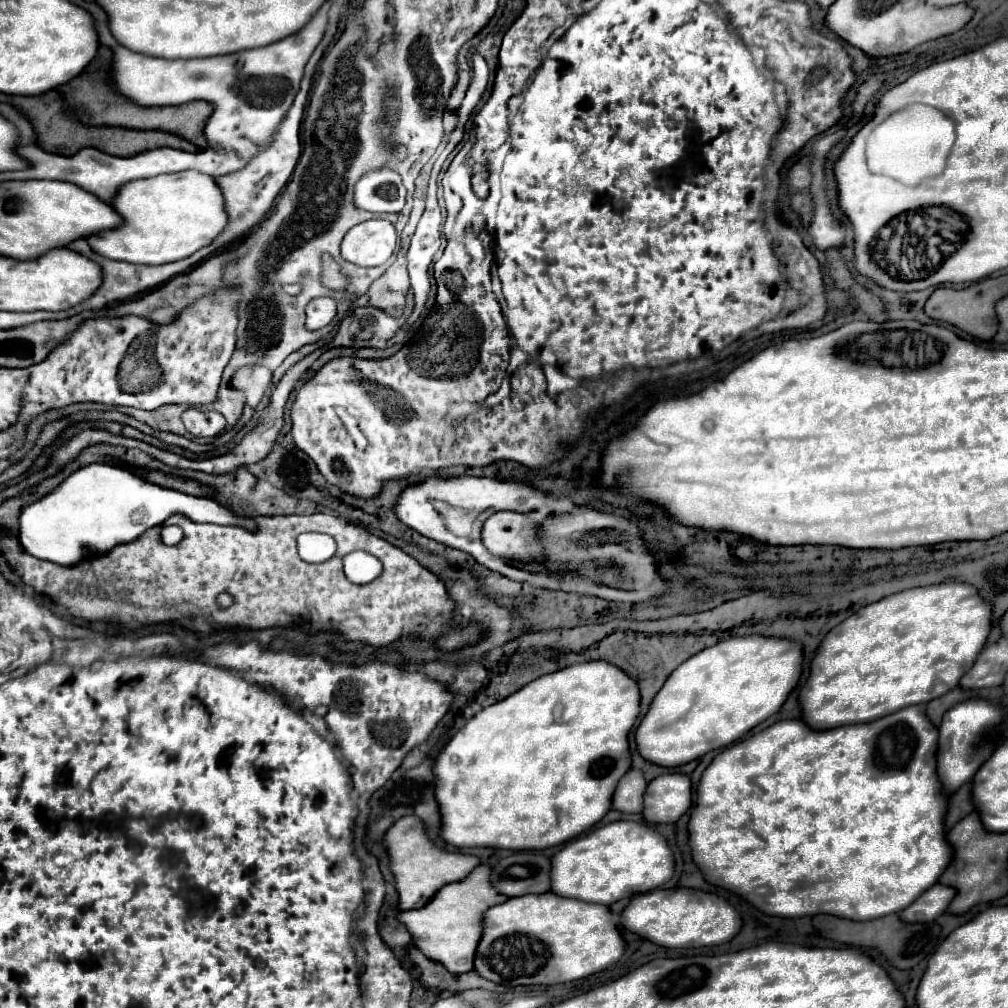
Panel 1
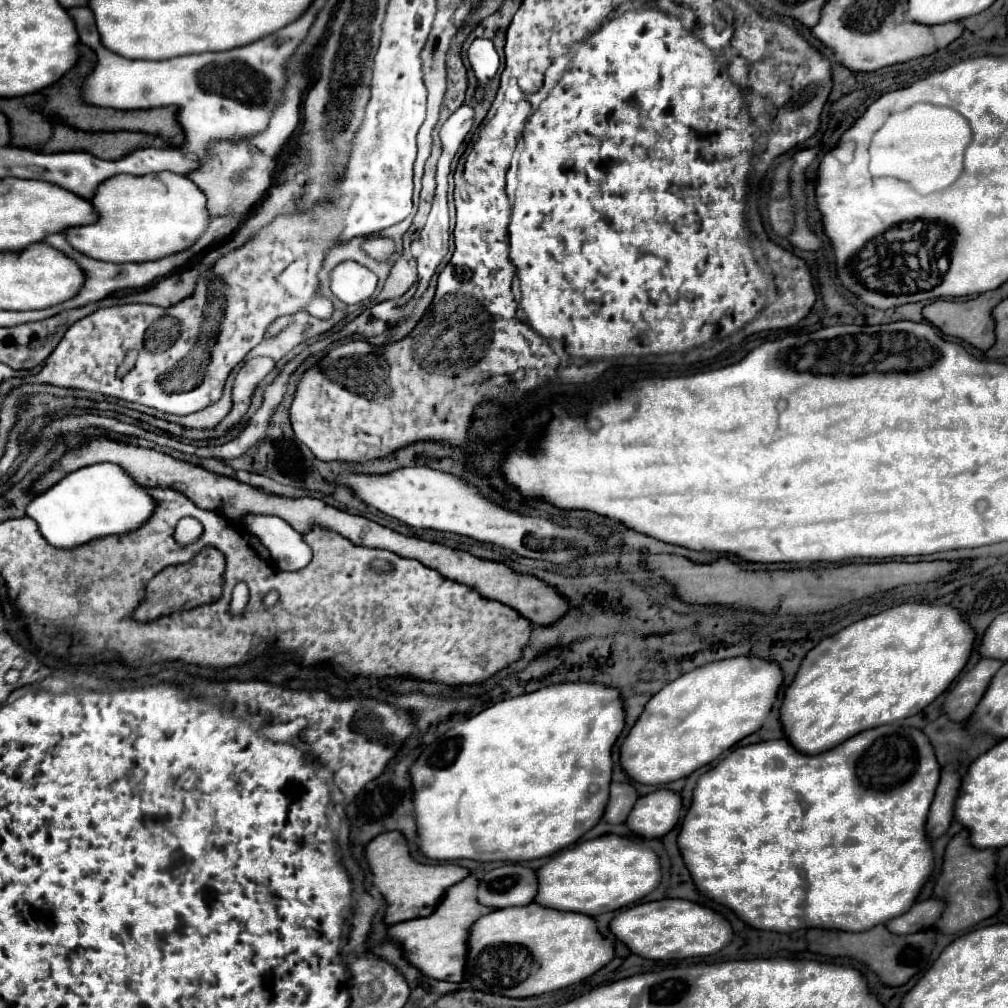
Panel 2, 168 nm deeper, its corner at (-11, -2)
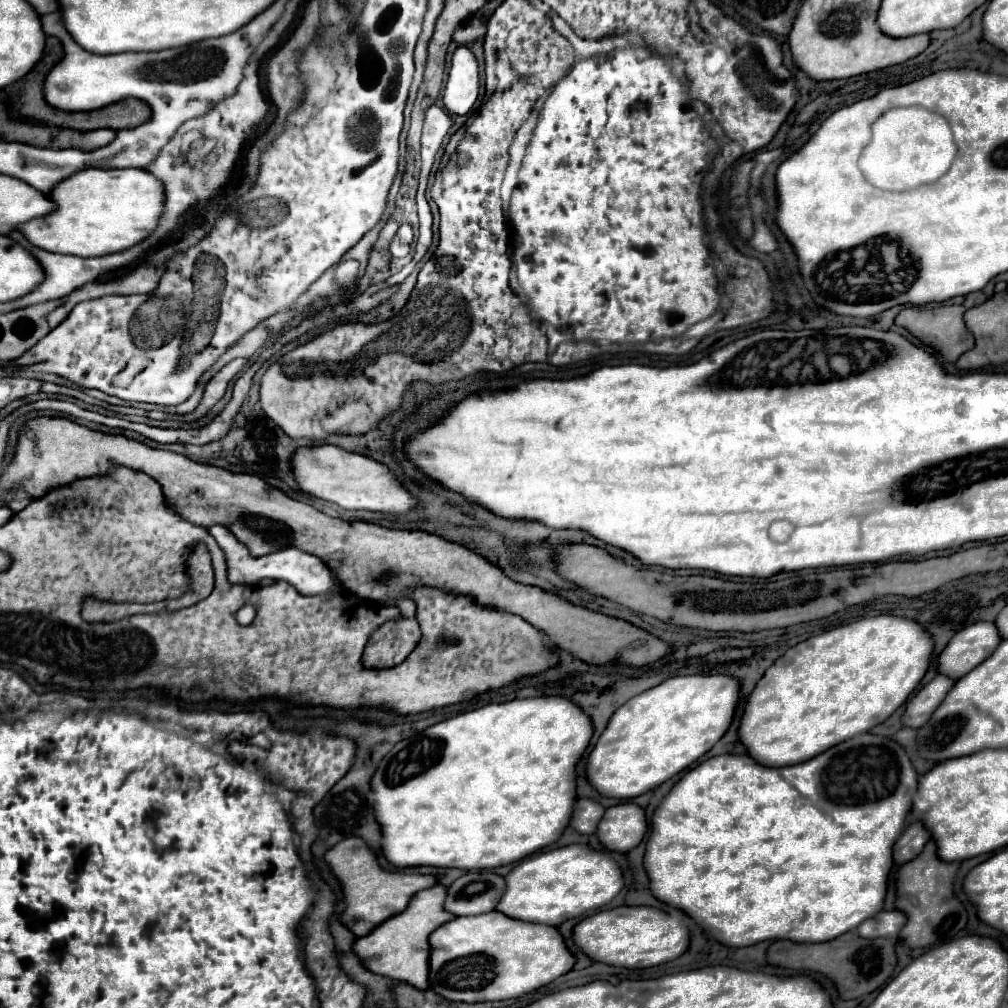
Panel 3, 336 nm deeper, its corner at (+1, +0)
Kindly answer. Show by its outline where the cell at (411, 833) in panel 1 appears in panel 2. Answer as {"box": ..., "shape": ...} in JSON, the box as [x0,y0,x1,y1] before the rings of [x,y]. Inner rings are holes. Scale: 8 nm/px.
{"box":[364,831,468,925],"shape":[[[398,831],[380,833],[378,837],[374,837],[366,845],[364,855],[366,855],[368,867],[374,877],[372,879],[374,887],[388,901],[388,909],[384,913],[386,925],[394,925],[394,923],[402,923],[402,921],[410,921],[410,919],[418,919],[418,917],[428,917],[436,909],[436,903],[442,899],[446,889],[450,885],[456,885],[458,881],[462,881],[468,875],[468,871],[464,867],[458,867],[452,863],[446,863],[446,865],[416,863],[414,859],[410,859],[404,835]]]}

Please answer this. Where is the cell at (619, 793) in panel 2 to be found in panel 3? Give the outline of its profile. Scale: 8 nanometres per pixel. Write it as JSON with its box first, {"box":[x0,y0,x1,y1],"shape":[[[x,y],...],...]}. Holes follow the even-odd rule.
{"box":[572,799,604,833],"shape":[[[578,799],[576,803],[576,809],[574,809],[574,819],[572,819],[572,827],[578,831],[578,833],[594,833],[600,819],[604,817],[604,807],[594,801],[594,799]]]}

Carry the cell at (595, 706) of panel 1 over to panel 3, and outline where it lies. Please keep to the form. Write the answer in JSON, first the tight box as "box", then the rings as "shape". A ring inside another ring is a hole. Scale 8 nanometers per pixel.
{"box":[372,695,594,871],"shape":[[[550,695],[550,697],[524,697],[514,699],[506,703],[488,703],[484,707],[478,707],[474,711],[456,715],[452,719],[440,721],[422,733],[400,741],[394,745],[394,749],[382,759],[380,767],[374,773],[372,787],[374,787],[374,809],[378,811],[378,823],[380,813],[384,815],[382,823],[382,849],[386,859],[396,867],[418,867],[418,865],[432,865],[432,867],[458,867],[468,871],[482,871],[482,869],[496,869],[500,865],[516,863],[548,845],[554,845],[564,829],[570,825],[574,815],[574,803],[576,803],[576,767],[584,755],[584,751],[590,745],[590,739],[594,735],[592,719],[570,699]]]}

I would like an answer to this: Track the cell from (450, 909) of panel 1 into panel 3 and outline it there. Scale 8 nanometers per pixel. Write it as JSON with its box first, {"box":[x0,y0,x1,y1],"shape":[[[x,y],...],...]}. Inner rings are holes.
{"box":[354,885,456,989],"shape":[[[434,885],[426,891],[420,891],[418,895],[412,897],[410,907],[404,913],[390,917],[386,923],[378,925],[366,937],[356,939],[354,953],[370,971],[384,975],[384,977],[390,977],[390,979],[410,983],[418,989],[426,989],[428,987],[428,971],[430,971],[428,937],[440,925],[444,925],[446,921],[452,921],[456,917],[450,911],[446,911],[444,901],[446,901],[446,887],[444,885]]]}

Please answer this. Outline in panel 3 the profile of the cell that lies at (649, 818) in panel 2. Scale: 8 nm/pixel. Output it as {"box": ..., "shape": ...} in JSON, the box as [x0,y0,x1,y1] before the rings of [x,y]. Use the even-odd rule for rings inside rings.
{"box":[598,803,648,851],"shape":[[[620,803],[606,809],[600,825],[598,825],[598,839],[610,851],[630,851],[644,839],[648,831],[646,813],[636,803]]]}

